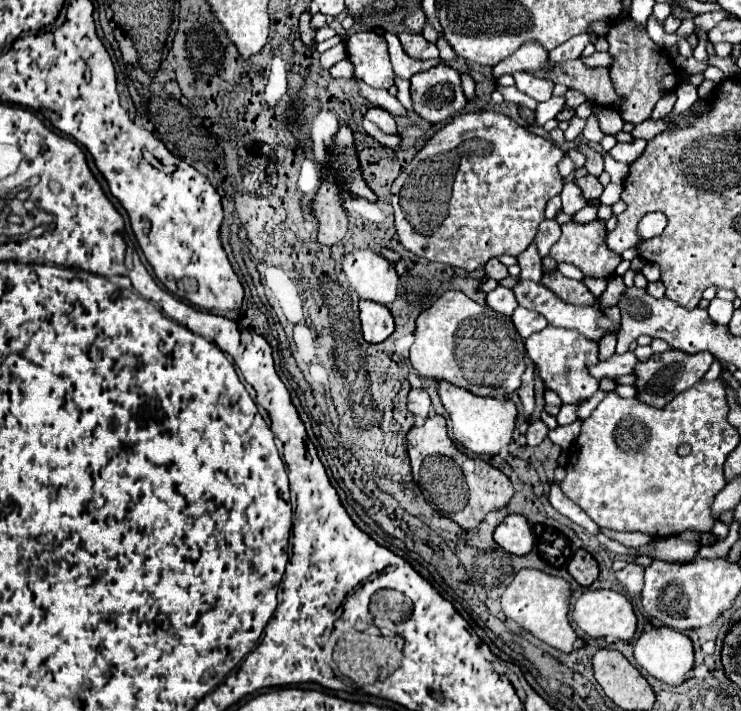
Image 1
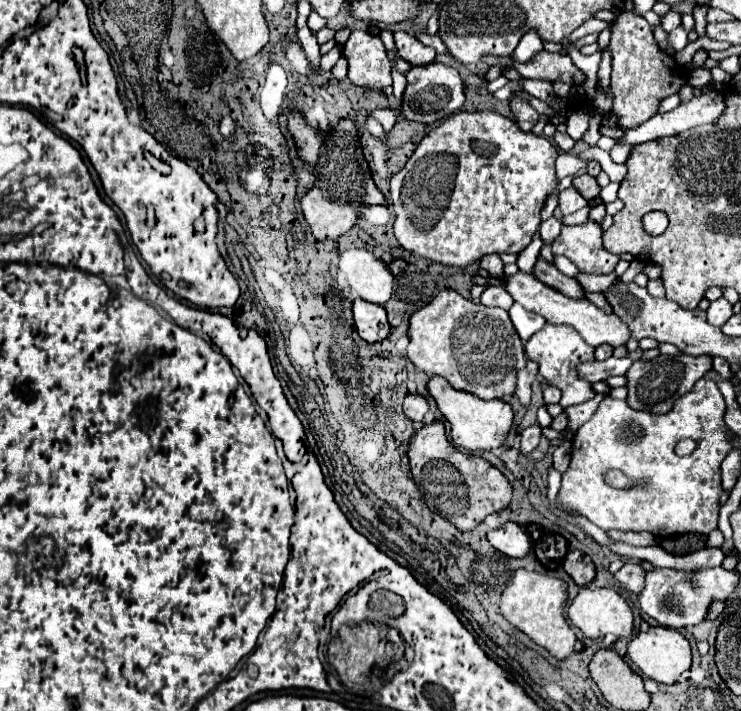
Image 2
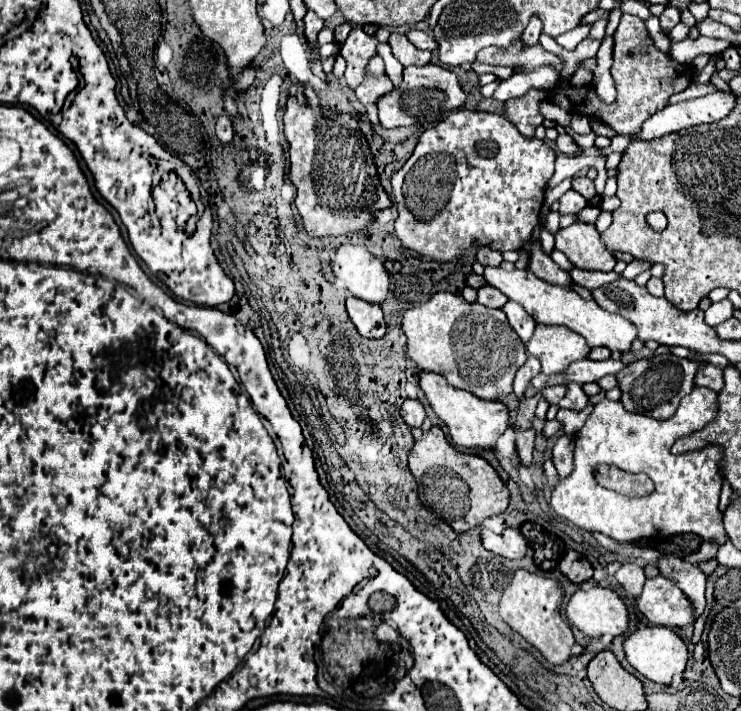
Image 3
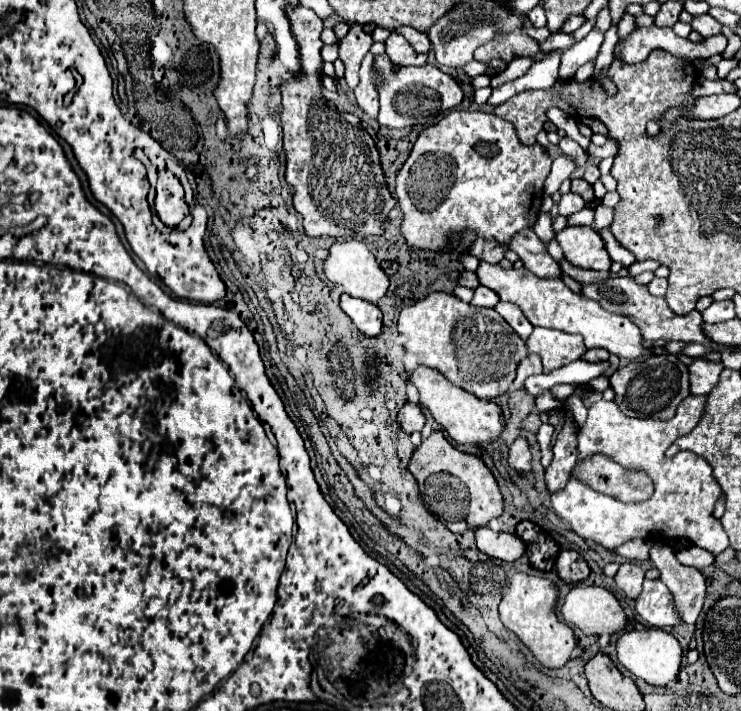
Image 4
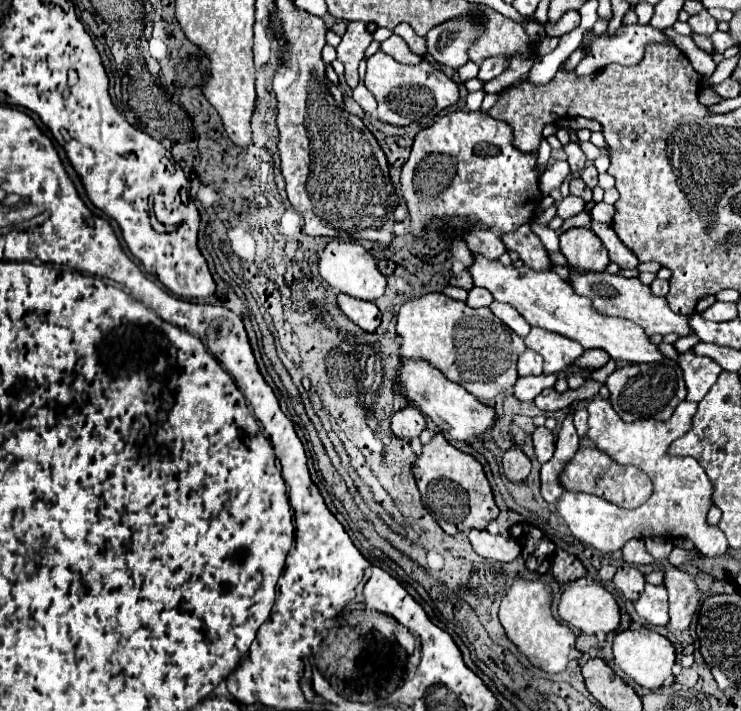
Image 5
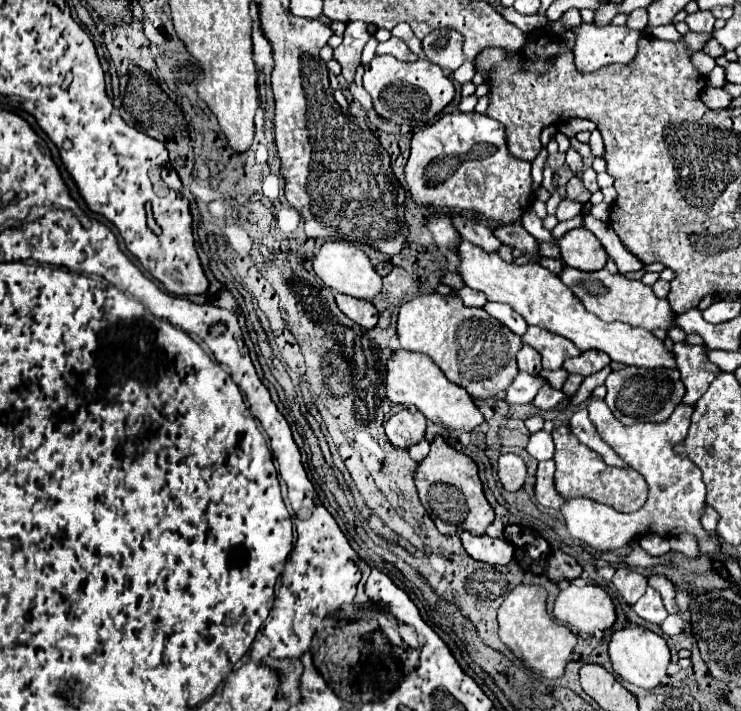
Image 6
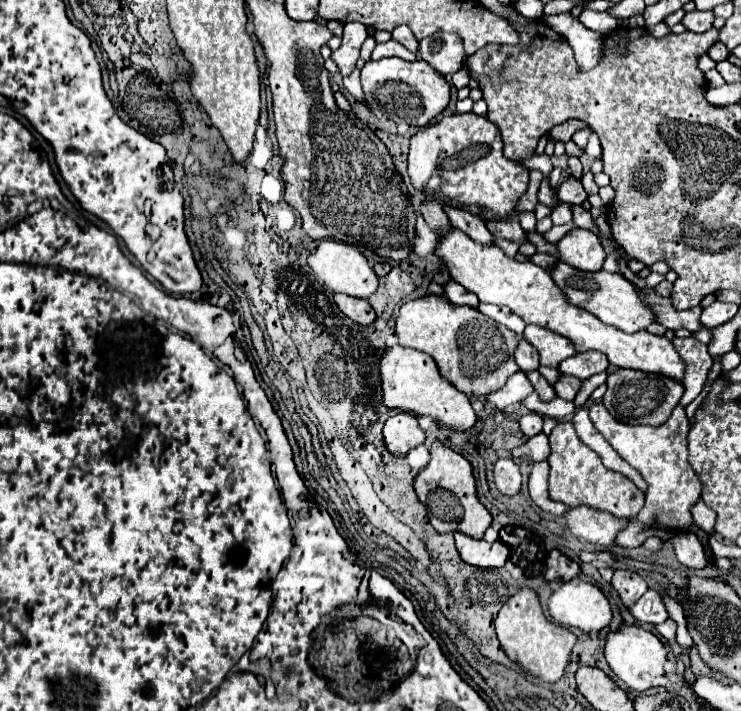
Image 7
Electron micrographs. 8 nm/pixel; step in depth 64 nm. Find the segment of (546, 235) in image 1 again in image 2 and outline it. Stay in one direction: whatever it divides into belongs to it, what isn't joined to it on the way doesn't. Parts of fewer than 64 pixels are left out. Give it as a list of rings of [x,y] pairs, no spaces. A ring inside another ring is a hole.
[[[548,218],[540,224],[540,236],[544,242],[554,242],[556,236],[560,234],[560,228],[562,228],[562,222],[558,218]]]

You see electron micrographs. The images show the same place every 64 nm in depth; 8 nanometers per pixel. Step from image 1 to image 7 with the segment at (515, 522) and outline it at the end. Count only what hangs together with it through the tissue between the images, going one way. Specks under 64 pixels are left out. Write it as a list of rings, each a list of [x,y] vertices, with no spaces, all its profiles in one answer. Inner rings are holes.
[[[454,532],[454,542],[456,542],[456,550],[460,552],[460,558],[470,566],[500,568],[510,558],[510,550],[502,542],[488,544],[486,540],[474,540],[464,534],[460,536],[460,532]]]

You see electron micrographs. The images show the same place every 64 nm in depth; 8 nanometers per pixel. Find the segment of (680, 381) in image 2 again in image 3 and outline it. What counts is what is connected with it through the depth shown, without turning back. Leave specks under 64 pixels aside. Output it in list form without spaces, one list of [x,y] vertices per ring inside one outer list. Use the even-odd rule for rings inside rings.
[[[656,354],[648,360],[632,362],[616,374],[618,388],[622,392],[620,402],[628,412],[652,416],[656,420],[666,420],[666,418],[674,416],[680,400],[688,392],[692,392],[698,366],[700,366],[700,362],[692,362],[688,358],[678,358],[674,354]]]

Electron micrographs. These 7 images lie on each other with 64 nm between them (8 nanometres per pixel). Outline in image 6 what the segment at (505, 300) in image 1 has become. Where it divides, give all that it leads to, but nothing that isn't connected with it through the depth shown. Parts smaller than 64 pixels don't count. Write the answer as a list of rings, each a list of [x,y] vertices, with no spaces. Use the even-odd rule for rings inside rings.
[[[460,288],[460,290],[452,290],[452,296],[460,298],[466,306],[482,306],[484,304],[484,296],[480,296],[480,292],[474,292],[472,288]]]

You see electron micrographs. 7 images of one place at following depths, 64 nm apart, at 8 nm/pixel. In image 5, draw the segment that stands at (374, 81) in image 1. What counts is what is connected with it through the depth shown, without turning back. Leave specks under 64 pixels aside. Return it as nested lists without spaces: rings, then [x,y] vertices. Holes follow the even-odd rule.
[[[350,22],[346,34],[342,36],[342,42],[338,44],[336,52],[340,62],[344,64],[344,78],[350,88],[356,88],[358,84],[358,64],[364,58],[364,50],[372,42],[372,34],[366,30],[364,22]]]

